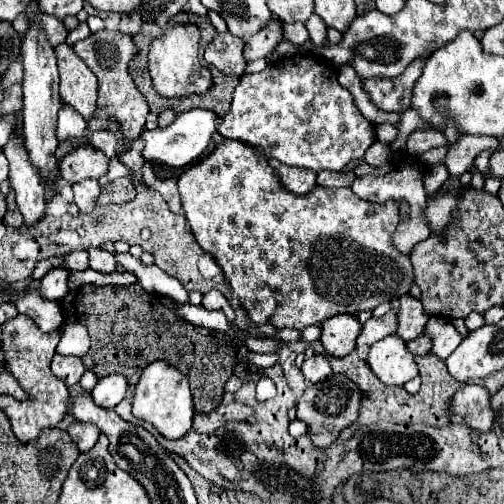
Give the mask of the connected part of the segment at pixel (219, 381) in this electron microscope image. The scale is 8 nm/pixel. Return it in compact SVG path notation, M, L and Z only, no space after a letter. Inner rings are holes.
M86 284L76 292L74 314L76 320L88 328L92 340L90 352L82 362L98 378L106 374L122 374L128 384L134 386L148 364L164 360L174 364L174 368L188 378L194 392L196 412L212 412L222 402L224 386L234 372L234 346L220 342L214 336L214 330L194 326L174 310L162 306L158 294L146 292L140 284Z

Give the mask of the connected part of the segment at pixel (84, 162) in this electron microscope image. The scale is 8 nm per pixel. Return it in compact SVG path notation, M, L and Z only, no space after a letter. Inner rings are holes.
M84 146L66 154L58 164L64 180L82 182L86 178L102 178L108 172L110 160L104 156L104 152Z

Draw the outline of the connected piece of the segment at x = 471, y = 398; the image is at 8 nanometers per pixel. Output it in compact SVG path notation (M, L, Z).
M464 384L452 400L450 412L454 416L460 416L478 432L490 430L494 422L494 412L490 408L490 394L486 388L476 386L476 384Z

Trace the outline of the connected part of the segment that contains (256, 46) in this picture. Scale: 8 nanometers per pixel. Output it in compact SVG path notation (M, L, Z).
M274 20L274 24L268 24L266 28L262 28L262 32L246 40L244 52L242 52L244 60L250 62L250 60L266 58L280 42L282 42L282 26L278 20Z

